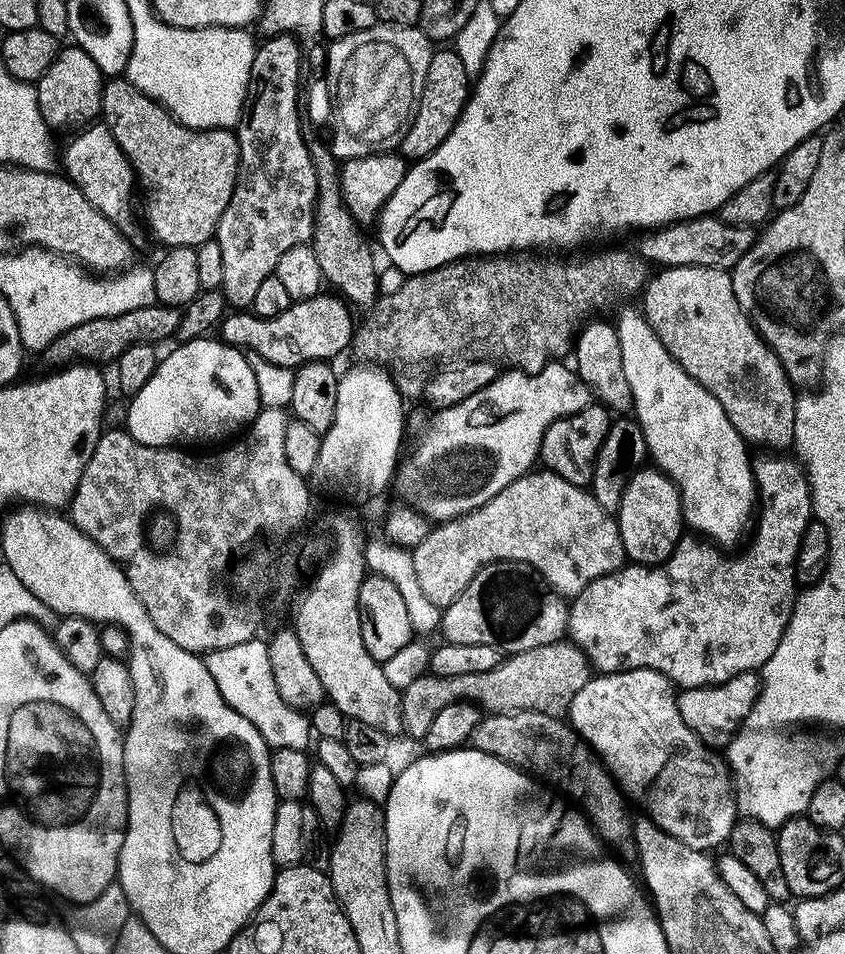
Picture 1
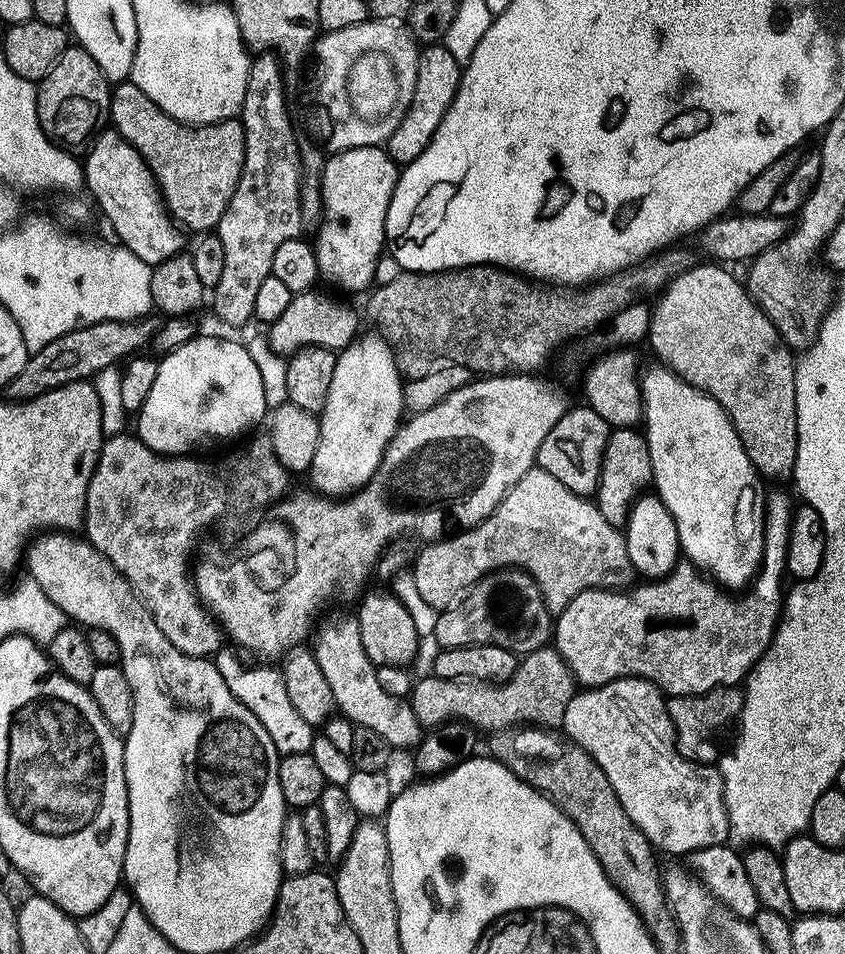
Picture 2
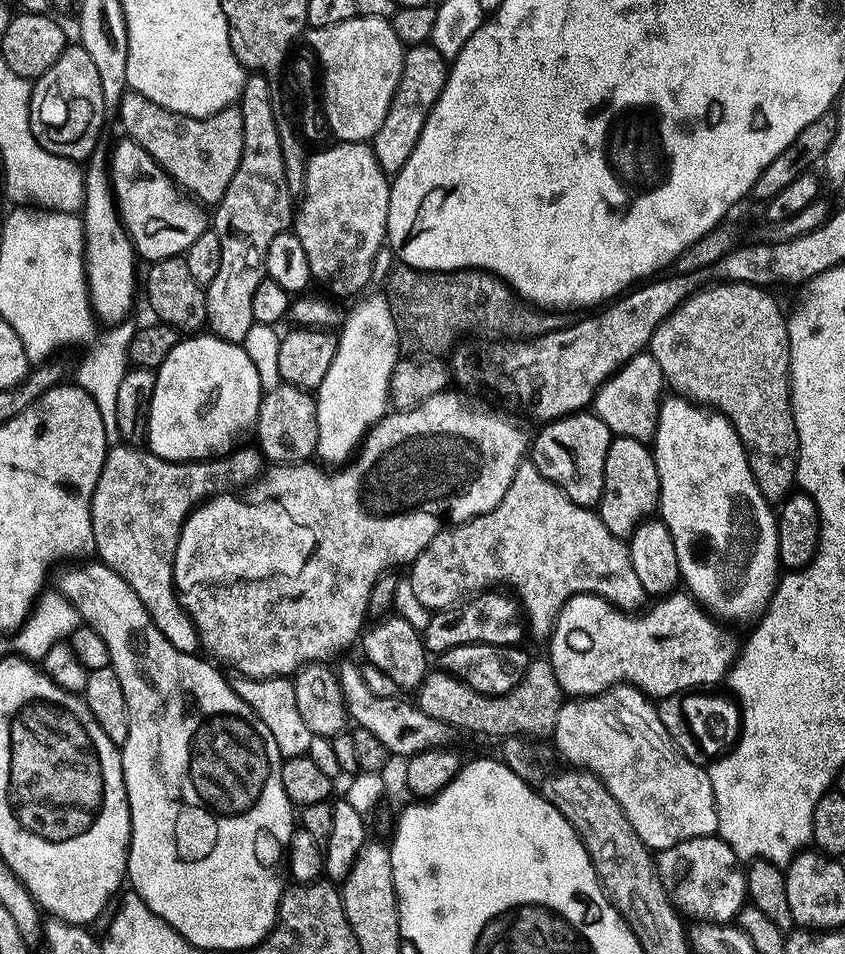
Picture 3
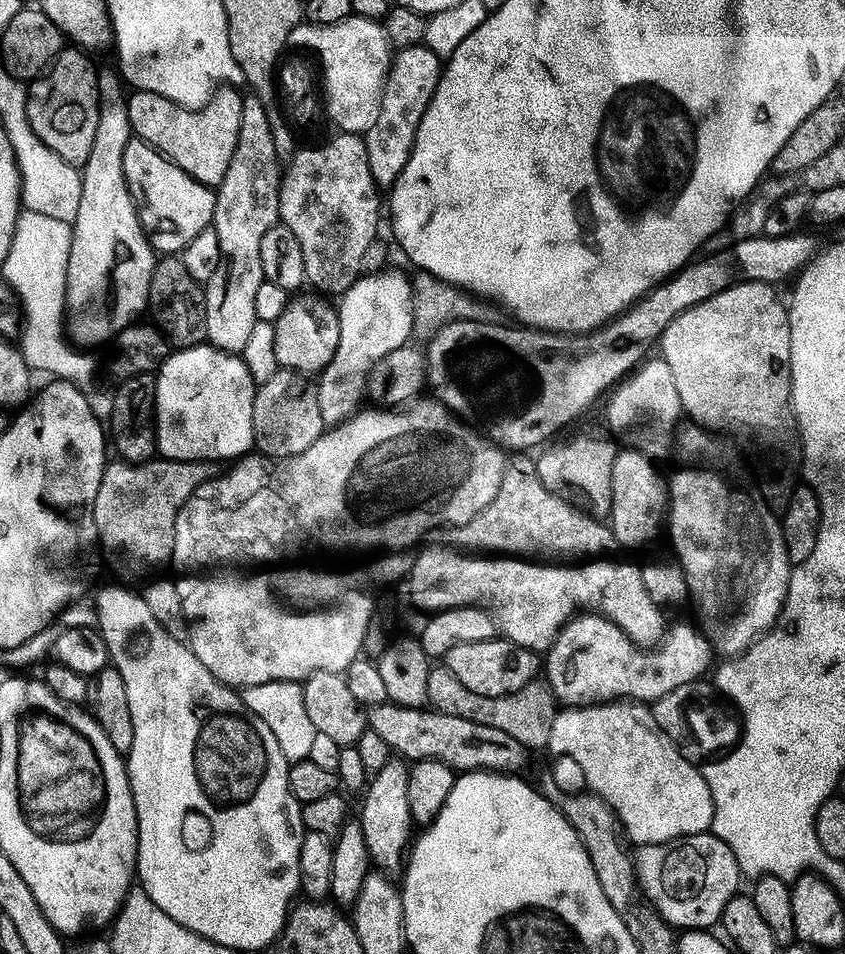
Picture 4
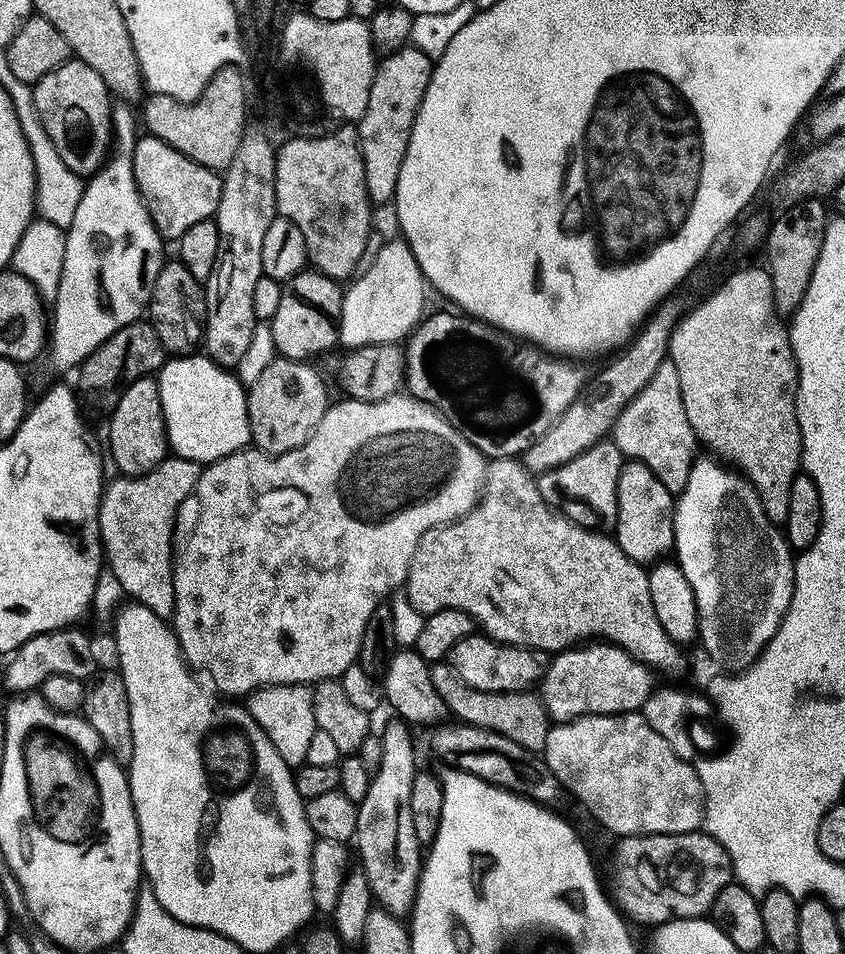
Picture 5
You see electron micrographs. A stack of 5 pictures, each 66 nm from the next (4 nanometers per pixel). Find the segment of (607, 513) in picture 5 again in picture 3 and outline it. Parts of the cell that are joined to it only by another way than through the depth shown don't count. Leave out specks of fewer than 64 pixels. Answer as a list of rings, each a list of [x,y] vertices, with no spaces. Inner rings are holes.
[[[592,410],[574,412],[541,428],[544,429],[530,440],[530,462],[538,466],[538,474],[554,482],[578,506],[595,509],[602,498],[606,450],[610,450],[614,439],[612,431]]]

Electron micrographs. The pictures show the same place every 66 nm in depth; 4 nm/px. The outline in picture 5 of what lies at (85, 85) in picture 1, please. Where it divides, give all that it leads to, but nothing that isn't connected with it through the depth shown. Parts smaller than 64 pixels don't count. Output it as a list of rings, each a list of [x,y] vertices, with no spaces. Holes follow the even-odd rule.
[[[70,58],[62,66],[58,66],[53,72],[40,79],[34,85],[32,93],[38,118],[46,130],[46,134],[50,134],[50,142],[54,142],[54,150],[58,150],[58,154],[62,154],[62,162],[66,162],[66,166],[70,170],[74,170],[74,174],[78,174],[81,178],[94,175],[110,155],[114,103],[106,82],[102,82],[98,70],[86,66],[86,62]]]

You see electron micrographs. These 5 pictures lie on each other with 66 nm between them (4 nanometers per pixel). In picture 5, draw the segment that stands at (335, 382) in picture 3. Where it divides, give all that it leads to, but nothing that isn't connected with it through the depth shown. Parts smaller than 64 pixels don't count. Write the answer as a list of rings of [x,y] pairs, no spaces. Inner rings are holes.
[[[403,237],[385,239],[378,258],[374,259],[364,274],[356,276],[348,286],[344,292],[338,321],[338,340],[341,345],[345,344],[345,349],[403,341],[425,315],[426,281]]]

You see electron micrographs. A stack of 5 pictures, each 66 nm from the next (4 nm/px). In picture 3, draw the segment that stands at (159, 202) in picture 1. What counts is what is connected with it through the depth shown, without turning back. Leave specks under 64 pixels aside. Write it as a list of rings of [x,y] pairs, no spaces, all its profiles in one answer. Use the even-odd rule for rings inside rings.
[[[134,91],[124,93],[118,113],[123,135],[138,142],[174,183],[204,206],[219,204],[230,178],[242,162],[242,114],[239,107],[224,108],[213,116],[183,116],[166,110]]]

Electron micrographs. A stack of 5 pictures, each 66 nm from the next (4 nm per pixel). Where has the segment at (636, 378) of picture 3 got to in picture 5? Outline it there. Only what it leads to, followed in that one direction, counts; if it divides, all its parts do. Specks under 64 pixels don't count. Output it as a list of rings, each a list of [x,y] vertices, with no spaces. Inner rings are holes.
[[[671,359],[658,366],[650,382],[625,406],[611,430],[610,439],[629,461],[645,464],[666,490],[674,494],[683,490],[698,456],[698,441],[686,418],[686,406],[682,406],[678,370],[674,370]]]

